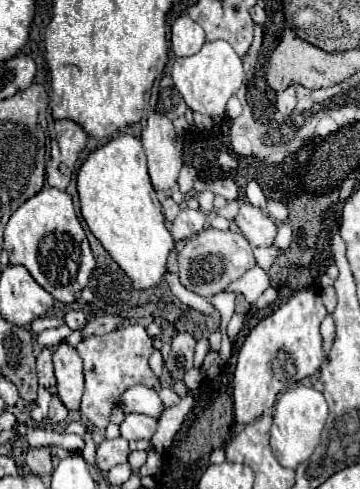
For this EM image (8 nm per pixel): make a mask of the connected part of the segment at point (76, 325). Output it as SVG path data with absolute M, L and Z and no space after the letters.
M70 310L70 312L64 316L64 320L66 320L66 324L68 324L72 330L80 330L80 328L84 328L88 316L86 316L86 312L82 312L82 310Z

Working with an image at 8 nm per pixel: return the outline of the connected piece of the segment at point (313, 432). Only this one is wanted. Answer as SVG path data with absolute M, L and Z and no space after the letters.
M294 386L286 390L274 406L274 426L270 434L270 446L274 456L284 468L298 468L306 462L320 442L322 428L328 418L328 406L324 394L312 386Z

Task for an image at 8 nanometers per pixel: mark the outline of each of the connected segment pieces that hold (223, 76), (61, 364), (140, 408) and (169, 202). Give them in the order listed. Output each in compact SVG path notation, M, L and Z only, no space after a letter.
M224 40L206 42L198 54L176 58L172 66L172 80L174 80L176 90L182 94L182 98L194 112L208 114L210 118L224 116L228 98L234 96L244 82L242 60L228 42Z
M66 342L58 344L54 350L54 374L56 374L56 394L68 410L80 408L80 398L84 392L82 362L76 348Z
M132 386L132 390L126 390L120 400L120 408L126 414L144 414L152 418L160 418L164 412L164 404L154 388L146 386Z
M168 194L162 198L162 208L164 208L164 216L166 216L168 222L172 222L178 216L178 212L180 212L180 206Z

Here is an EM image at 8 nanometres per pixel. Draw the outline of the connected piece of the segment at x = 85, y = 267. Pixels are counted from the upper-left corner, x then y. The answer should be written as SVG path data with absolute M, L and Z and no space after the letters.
M44 186L38 194L34 194L30 200L26 200L10 216L10 220L4 228L4 250L10 256L10 264L22 264L44 290L48 290L56 300L66 302L66 304L72 304L80 298L80 290L88 284L88 278L96 266L96 260L88 246L84 228L76 216L70 194L62 192L58 188L52 188L52 186Z

